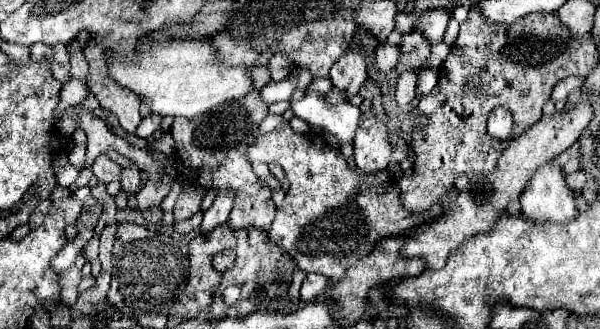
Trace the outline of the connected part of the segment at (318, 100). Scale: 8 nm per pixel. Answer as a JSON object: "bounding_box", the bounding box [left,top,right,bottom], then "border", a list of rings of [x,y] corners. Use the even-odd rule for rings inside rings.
{"bounding_box":[290,91,362,143],"border":[[[308,91],[304,99],[294,101],[290,109],[312,127],[332,133],[340,143],[352,143],[354,133],[362,123],[360,109],[352,103],[346,101],[340,105],[328,105],[322,95],[312,91]]]}

